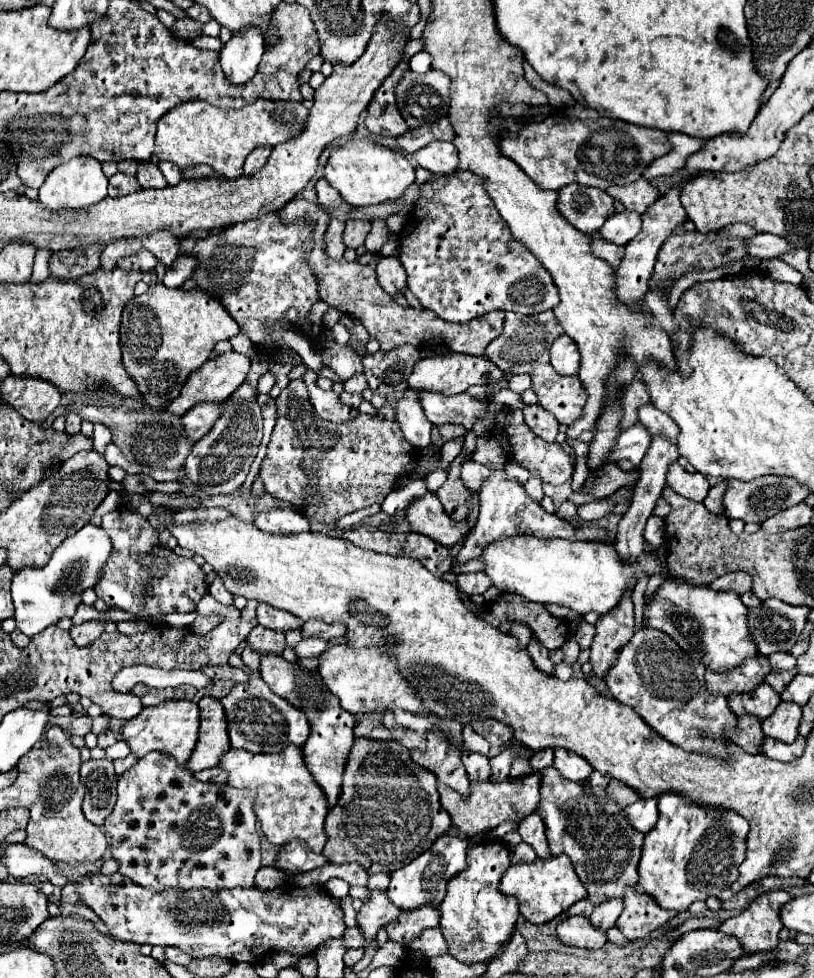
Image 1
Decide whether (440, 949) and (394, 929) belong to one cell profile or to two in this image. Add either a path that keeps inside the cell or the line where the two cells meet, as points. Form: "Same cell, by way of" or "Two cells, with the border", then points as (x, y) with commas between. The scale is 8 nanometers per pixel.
Two cells, with the border (406, 947), (410, 946), (410, 943), (412, 943), (413, 940), (416, 940), (418, 937), (420, 937), (421, 932), (424, 932), (426, 929), (439, 927)

